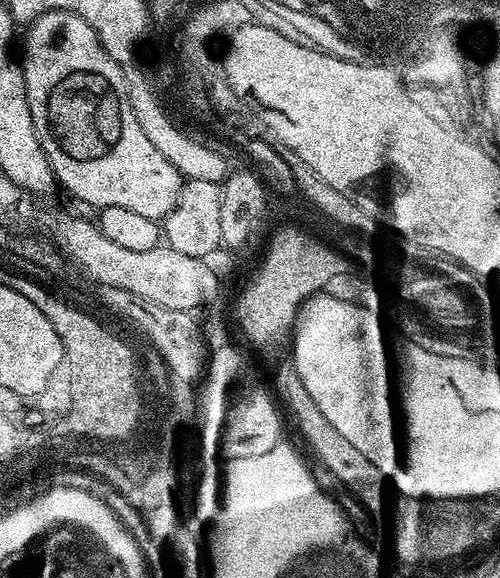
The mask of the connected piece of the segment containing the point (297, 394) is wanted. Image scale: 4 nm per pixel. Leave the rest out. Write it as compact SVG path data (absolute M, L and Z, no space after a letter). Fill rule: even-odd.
M294 370L288 371L282 380L288 385L282 394L311 450L323 466L362 502L370 516L380 512L380 508L384 508L384 496L391 491L381 472L364 454L359 453L350 442L346 441L346 438L342 438L333 427L329 426L329 422L323 417L322 410L315 405L314 398L310 397L309 391L306 390L306 386L303 386L301 378Z

